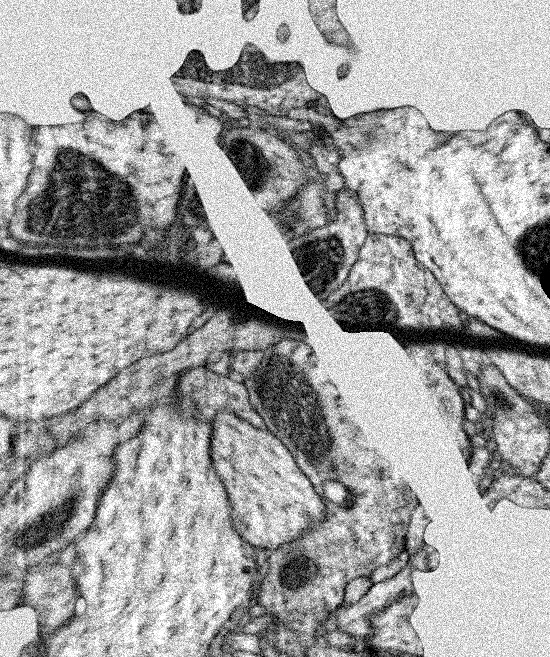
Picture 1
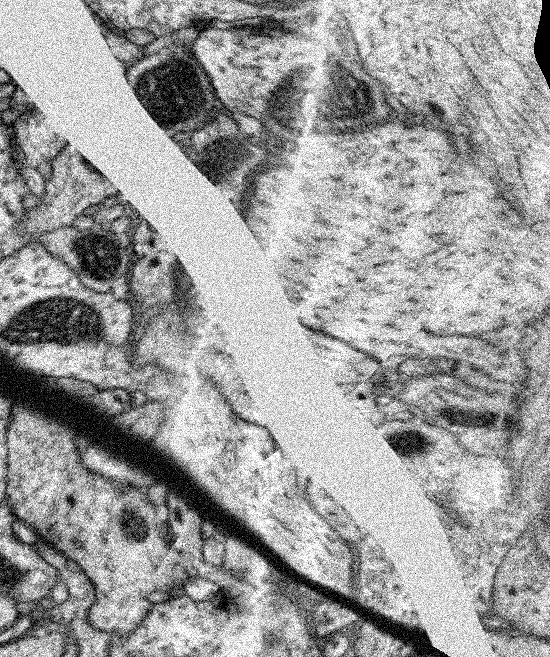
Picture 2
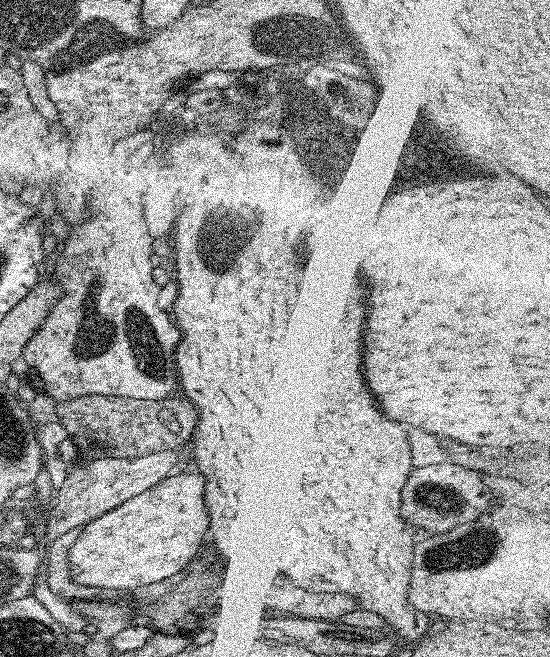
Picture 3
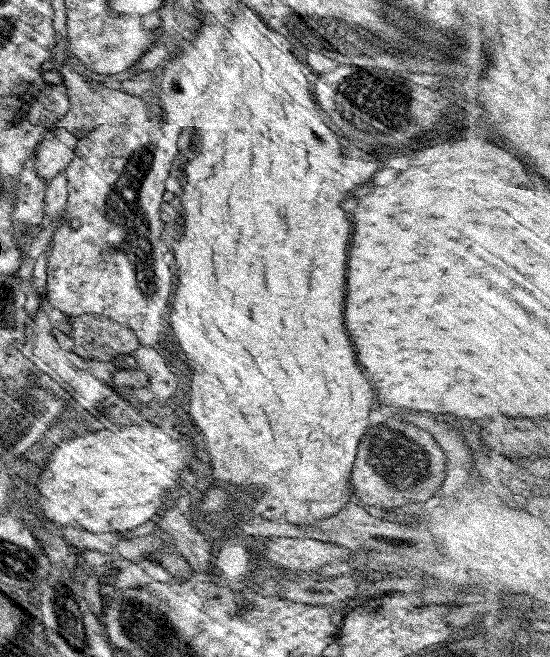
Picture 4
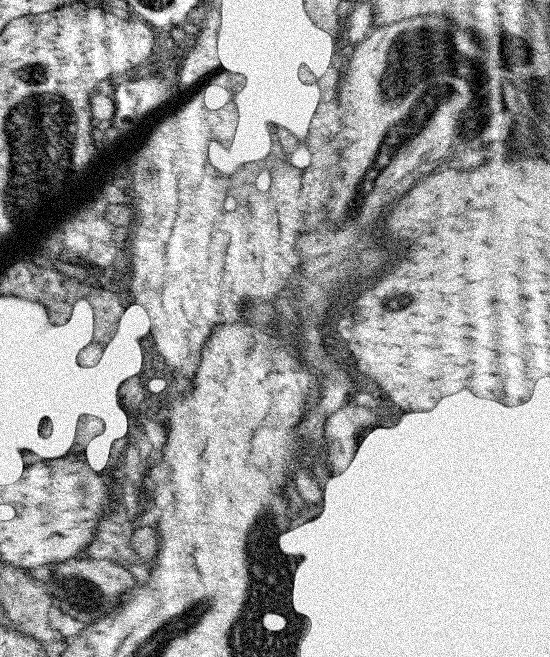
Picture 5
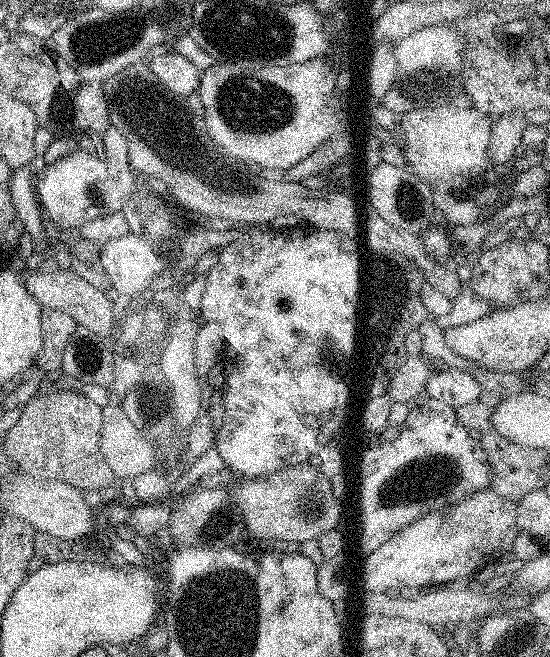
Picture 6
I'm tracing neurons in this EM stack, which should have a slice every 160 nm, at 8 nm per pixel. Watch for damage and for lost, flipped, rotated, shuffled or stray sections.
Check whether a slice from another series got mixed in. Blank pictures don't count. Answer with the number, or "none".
6

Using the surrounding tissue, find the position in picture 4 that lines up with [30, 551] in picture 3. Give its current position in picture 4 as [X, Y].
[27, 462]

